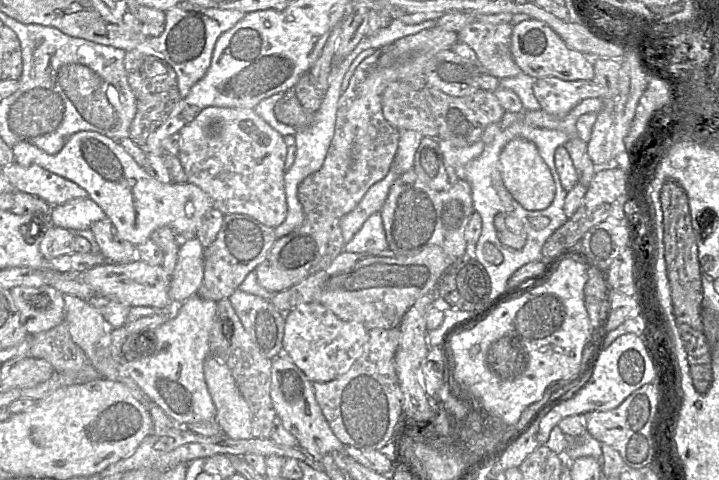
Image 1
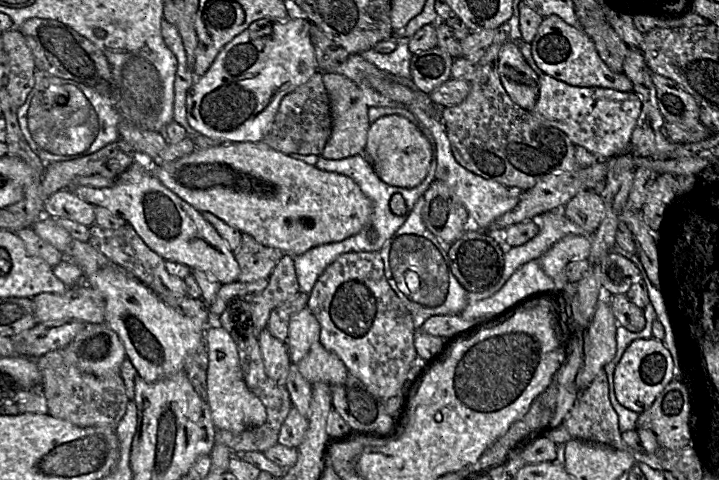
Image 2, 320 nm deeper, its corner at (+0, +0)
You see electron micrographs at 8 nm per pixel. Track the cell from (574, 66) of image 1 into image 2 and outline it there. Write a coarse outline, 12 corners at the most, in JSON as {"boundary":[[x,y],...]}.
{"boundary":[[543,18],[530,47],[569,85],[633,91],[579,26]]}

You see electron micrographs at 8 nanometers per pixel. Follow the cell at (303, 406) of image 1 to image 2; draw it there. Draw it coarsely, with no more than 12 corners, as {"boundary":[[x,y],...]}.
{"boundary":[[307,307],[291,317],[290,361],[312,384],[331,387],[348,370],[321,344],[320,323]]}

